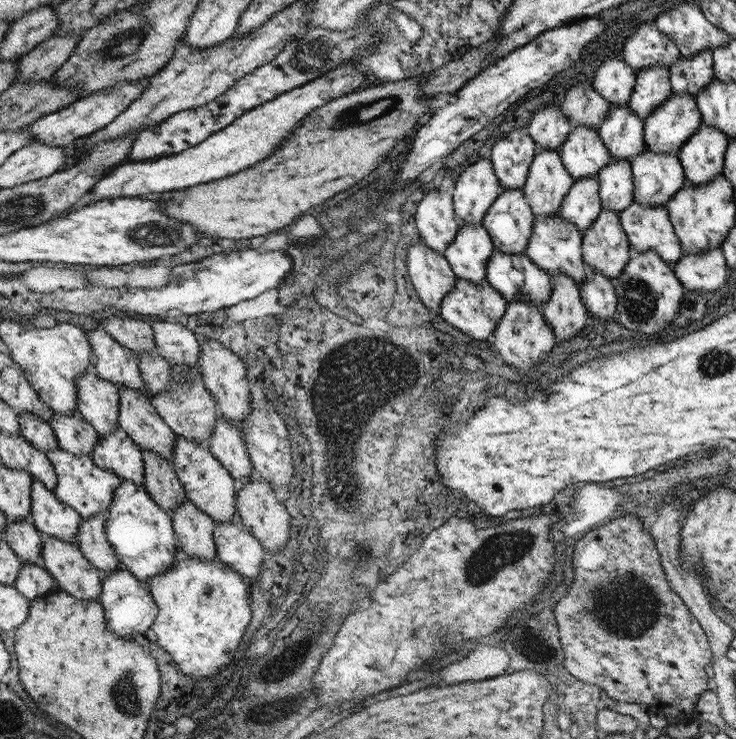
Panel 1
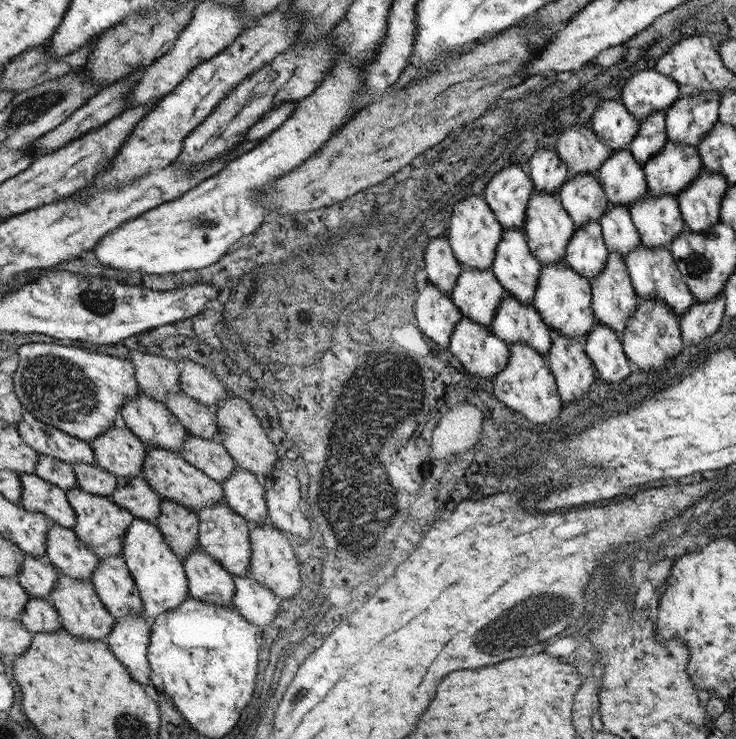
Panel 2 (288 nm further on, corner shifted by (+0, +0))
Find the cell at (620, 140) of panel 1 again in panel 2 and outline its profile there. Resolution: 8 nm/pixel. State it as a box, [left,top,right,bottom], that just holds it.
[595,150,649,210]

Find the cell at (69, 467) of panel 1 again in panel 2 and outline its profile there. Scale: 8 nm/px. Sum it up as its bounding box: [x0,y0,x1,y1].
[67,484,135,558]

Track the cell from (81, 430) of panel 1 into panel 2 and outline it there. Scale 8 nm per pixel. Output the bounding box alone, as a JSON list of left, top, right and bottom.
[71,462,119,498]

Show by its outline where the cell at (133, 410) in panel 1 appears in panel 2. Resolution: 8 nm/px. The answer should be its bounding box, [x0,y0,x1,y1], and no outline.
[141,444,225,514]

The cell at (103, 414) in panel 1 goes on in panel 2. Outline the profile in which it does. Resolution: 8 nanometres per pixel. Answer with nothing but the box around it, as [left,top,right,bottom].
[89,422,147,484]

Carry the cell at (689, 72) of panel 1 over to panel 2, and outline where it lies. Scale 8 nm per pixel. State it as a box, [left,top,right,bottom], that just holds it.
[665,90,719,146]

